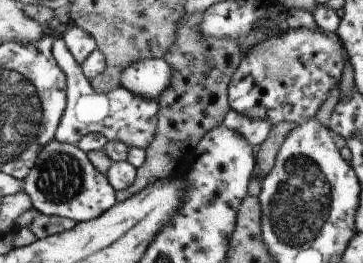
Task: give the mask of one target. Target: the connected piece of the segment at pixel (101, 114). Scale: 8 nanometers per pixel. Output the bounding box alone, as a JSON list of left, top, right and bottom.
[52,37,159,150]

